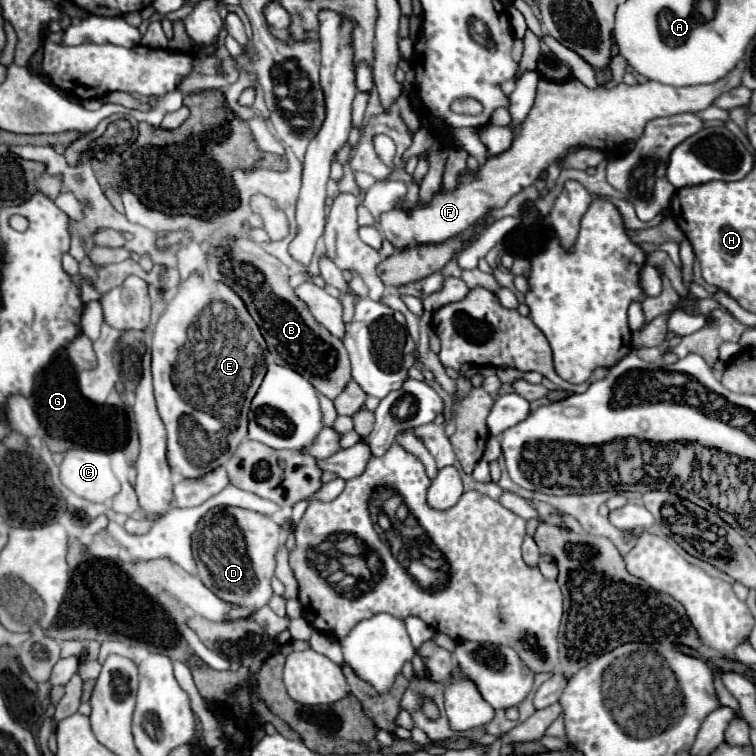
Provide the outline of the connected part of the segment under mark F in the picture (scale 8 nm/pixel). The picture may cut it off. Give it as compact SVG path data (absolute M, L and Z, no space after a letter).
M741 61L723 79L709 85L693 87L669 87L657 81L625 85L619 83L611 89L597 87L587 89L579 79L567 79L565 83L555 83L549 79L539 79L535 105L521 125L519 135L513 139L511 147L499 155L489 155L477 171L461 171L457 187L447 191L439 189L429 203L417 199L415 207L409 209L405 199L377 221L377 229L395 247L395 251L405 251L417 245L439 245L459 233L473 227L489 211L503 207L521 189L535 183L535 179L545 171L549 163L563 157L569 147L591 147L591 149L617 149L629 139L639 139L645 125L657 117L671 117L677 113L697 113L707 109L717 95L731 91L741 85L741 71L745 63Z

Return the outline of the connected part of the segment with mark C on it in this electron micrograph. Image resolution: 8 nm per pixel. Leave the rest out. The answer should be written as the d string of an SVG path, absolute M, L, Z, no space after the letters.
M73 447L63 453L59 465L61 483L89 501L107 501L119 493L119 481L105 451Z

